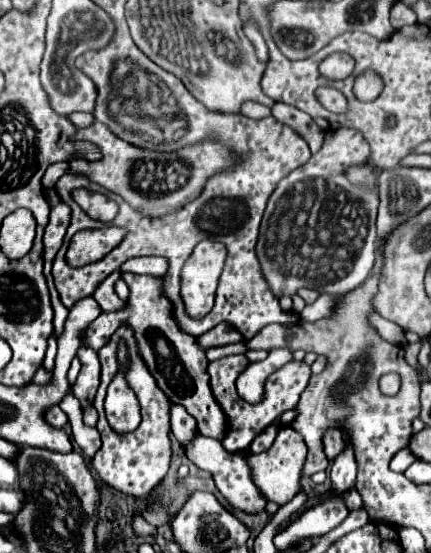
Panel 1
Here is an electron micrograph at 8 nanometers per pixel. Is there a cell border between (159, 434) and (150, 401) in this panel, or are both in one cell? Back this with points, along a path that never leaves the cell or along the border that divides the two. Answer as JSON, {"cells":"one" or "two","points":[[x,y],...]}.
{"cells":"one","points":[[154,418]]}

